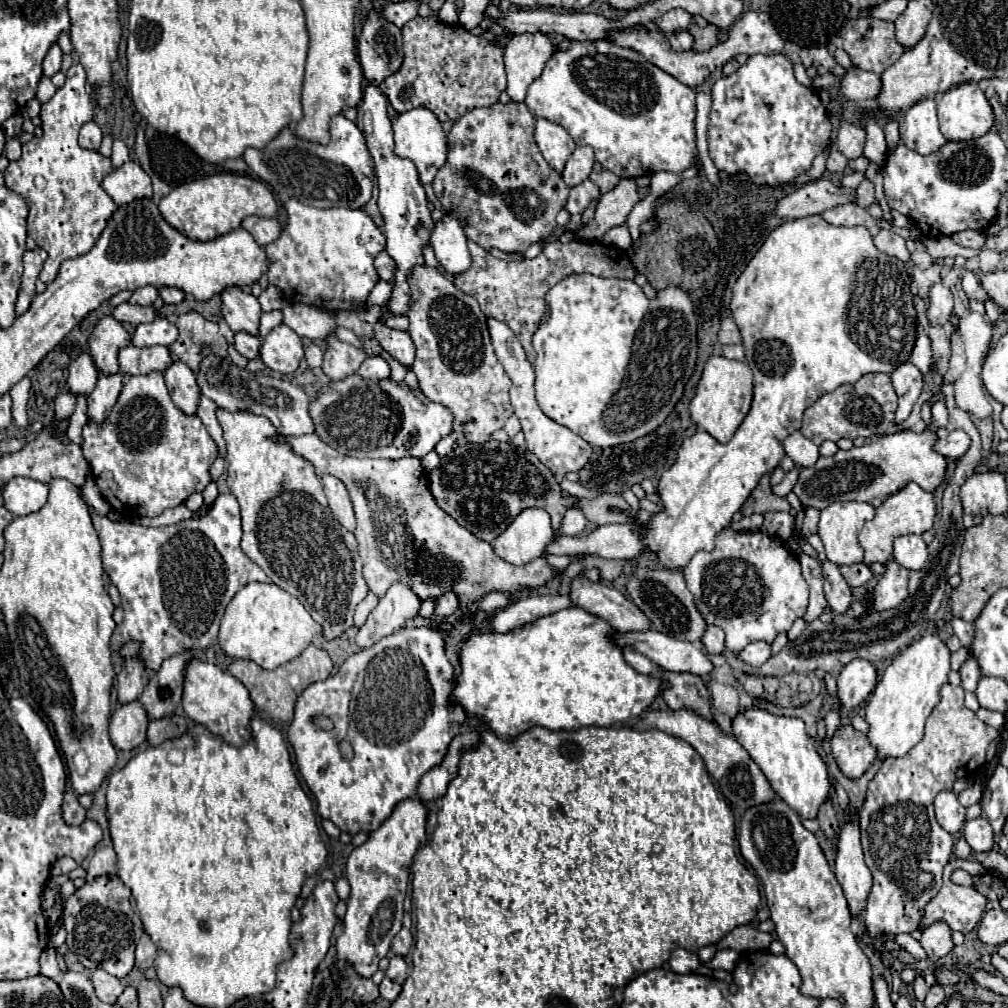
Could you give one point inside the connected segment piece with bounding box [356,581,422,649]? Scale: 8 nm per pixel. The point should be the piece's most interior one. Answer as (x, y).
(400, 604)

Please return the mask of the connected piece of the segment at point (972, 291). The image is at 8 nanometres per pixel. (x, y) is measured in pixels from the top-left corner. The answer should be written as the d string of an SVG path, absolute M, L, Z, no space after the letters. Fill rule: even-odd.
M964 271L964 273L962 273L962 289L966 291L966 295L968 295L968 297L980 299L982 302L990 299L986 291L980 287L978 277L976 277L972 271Z

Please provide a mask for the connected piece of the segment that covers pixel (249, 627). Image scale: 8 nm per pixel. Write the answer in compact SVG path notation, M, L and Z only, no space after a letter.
M250 583L228 603L220 623L220 649L232 659L254 661L264 669L276 669L298 657L322 627L306 613L304 605L274 583Z

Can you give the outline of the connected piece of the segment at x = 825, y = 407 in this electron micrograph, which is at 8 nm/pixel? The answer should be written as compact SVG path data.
M866 373L854 385L840 385L836 391L822 395L814 405L804 411L802 435L820 445L822 441L838 441L842 437L872 437L884 435L894 421L896 393L888 373Z

